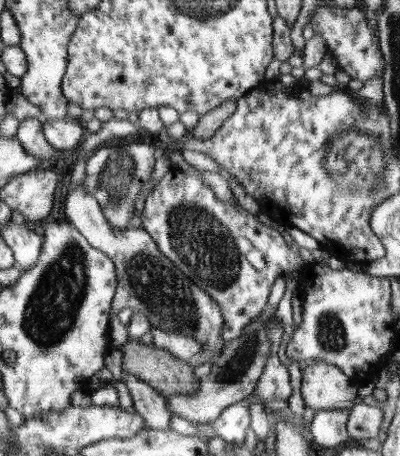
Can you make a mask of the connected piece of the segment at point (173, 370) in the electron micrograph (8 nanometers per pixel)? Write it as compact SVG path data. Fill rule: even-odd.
M129 339L119 350L122 351L123 373L138 377L138 379L155 388L164 397L174 396L174 394L196 392L199 379L194 374L194 366L192 363L182 361L165 349L157 348L152 344L144 344L144 342L140 342L138 339Z

